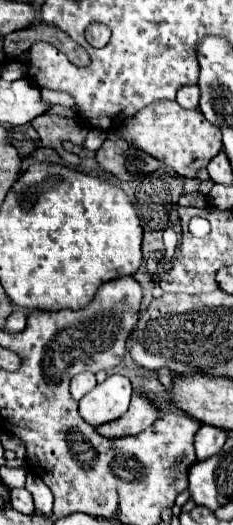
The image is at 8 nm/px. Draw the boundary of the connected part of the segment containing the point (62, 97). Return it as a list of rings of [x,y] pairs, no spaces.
[[[42,89],[41,97],[45,98],[45,102],[49,102],[49,105],[60,104],[71,107],[74,104],[74,99],[69,94],[61,91]]]

